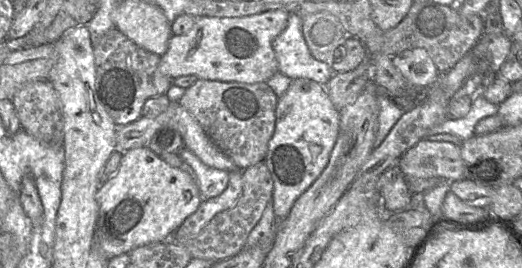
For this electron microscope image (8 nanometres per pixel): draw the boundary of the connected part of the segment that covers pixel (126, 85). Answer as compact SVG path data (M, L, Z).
M112 28L105 33L99 43L94 47L96 64L97 93L105 109L118 126L132 123L142 117L145 102L158 95L165 95L174 80L164 75L160 70L161 56L138 46L118 28Z

